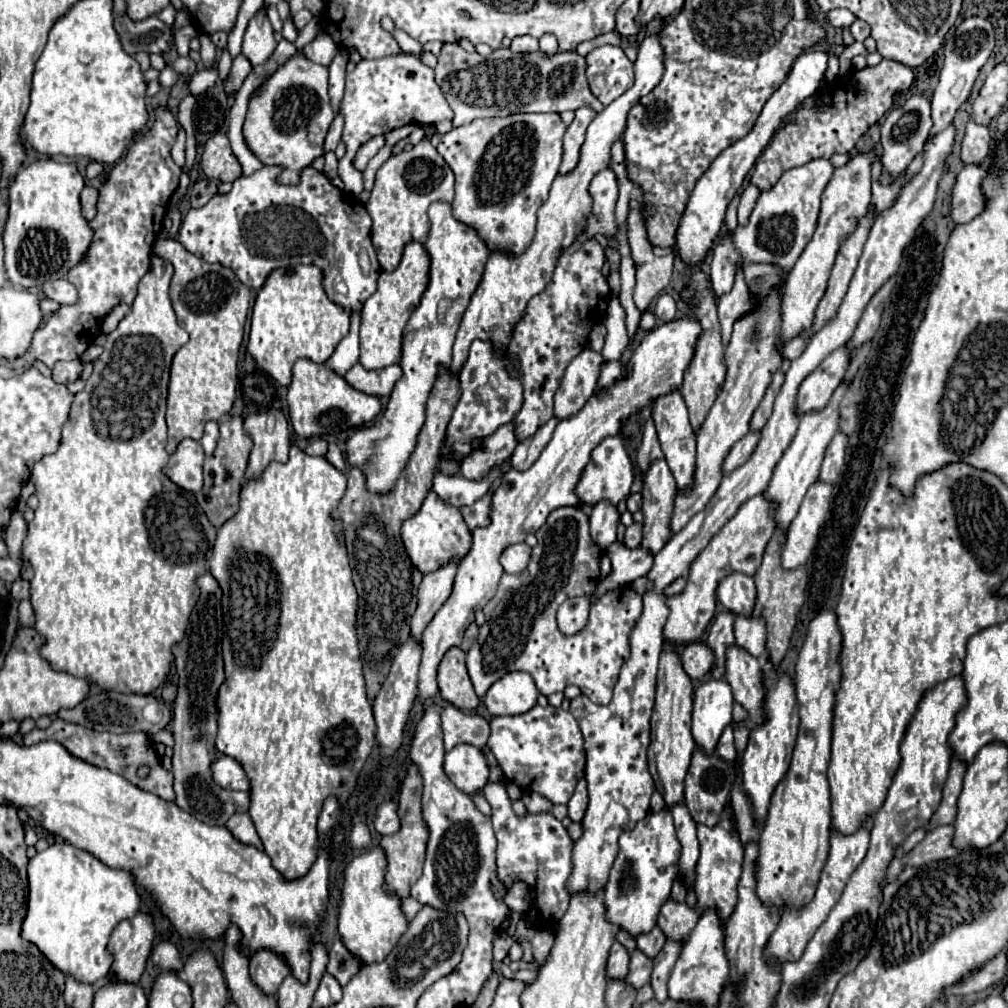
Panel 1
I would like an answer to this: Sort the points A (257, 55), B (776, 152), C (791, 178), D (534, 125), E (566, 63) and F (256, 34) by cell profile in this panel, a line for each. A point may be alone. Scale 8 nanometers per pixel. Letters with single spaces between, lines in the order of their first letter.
A F
B
C
D
E

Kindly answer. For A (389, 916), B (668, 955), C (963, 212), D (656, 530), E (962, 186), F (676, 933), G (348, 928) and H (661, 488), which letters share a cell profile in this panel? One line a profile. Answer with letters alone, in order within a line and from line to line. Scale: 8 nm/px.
A G
B
C E
D H
F

